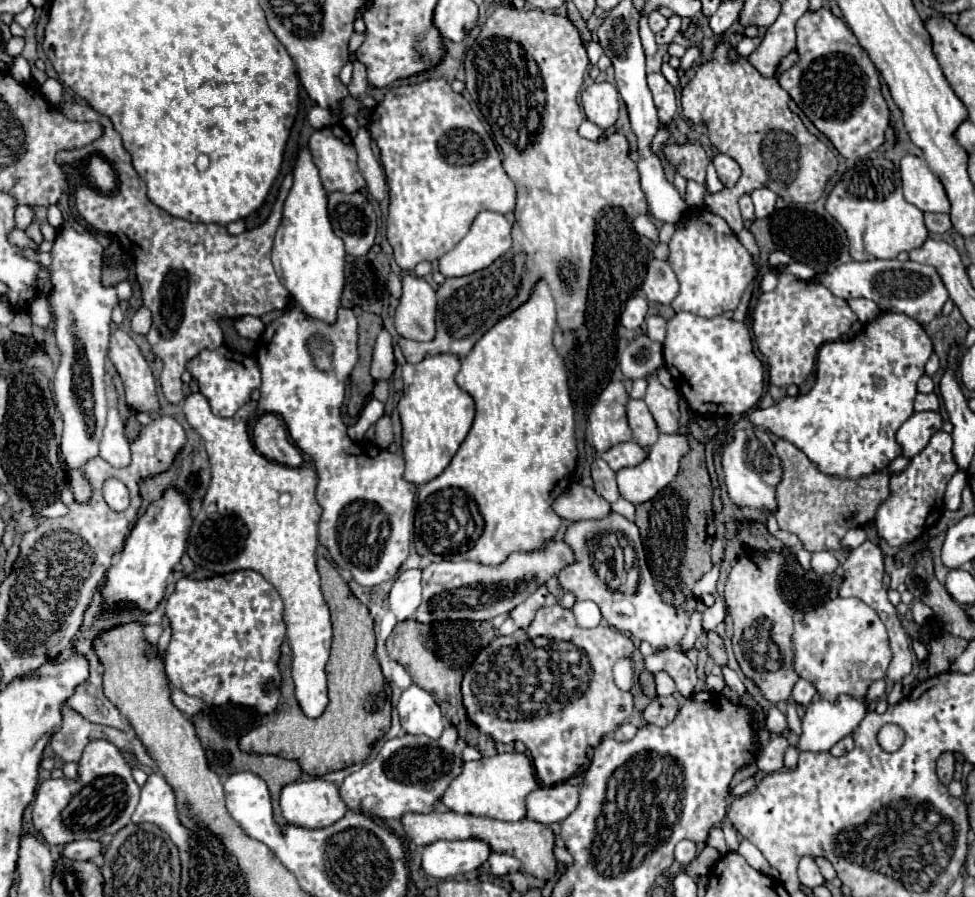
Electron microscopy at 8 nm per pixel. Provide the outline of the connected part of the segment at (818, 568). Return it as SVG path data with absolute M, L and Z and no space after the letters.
M814 552L812 554L812 562L810 562L810 568L816 572L816 574L832 574L836 568L838 568L838 560L834 558L832 552Z

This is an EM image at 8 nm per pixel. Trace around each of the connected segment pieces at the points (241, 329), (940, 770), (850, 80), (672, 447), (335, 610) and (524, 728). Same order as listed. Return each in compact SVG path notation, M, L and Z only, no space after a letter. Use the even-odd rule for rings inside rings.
M240 316L234 320L234 330L242 336L242 338L250 338L250 340L258 340L264 332L264 324L260 318L254 316Z
M944 752L938 762L936 762L936 774L938 780L948 786L952 782L952 774L954 774L954 754L952 752Z
M828 8L816 12L806 12L796 24L796 52L798 64L778 76L778 84L790 94L796 106L806 114L806 118L834 144L844 158L864 158L886 142L886 128L890 124L888 104L880 90L880 76L866 50L858 44L852 30L842 18L836 18Z
M660 434L658 442L654 444L654 450L650 450L648 458L634 466L634 468L622 468L618 470L618 488L622 498L626 498L632 504L642 504L646 500L652 500L662 488L666 488L678 474L678 462L680 458L690 452L688 436L686 434Z
M318 560L318 572L322 580L322 594L330 608L332 620L332 650L326 662L326 676L328 676L328 708L320 718L308 718L300 710L294 684L290 676L292 654L290 646L284 640L280 648L278 668L282 672L280 682L280 702L276 712L270 720L248 734L244 734L238 742L242 752L256 752L256 754L276 754L282 758L296 760L302 772L322 778L326 772L336 772L346 766L364 762L370 752L372 744L380 740L390 730L390 686L380 672L380 664L374 656L376 638L374 638L374 622L366 606L362 606L350 592L348 584L342 582L338 570L326 560Z
M560 604L540 608L526 630L496 638L480 650L466 670L462 680L466 716L494 742L510 744L522 740L532 754L542 786L566 782L586 764L588 750L596 748L606 734L614 732L632 714L632 694L622 692L612 678L614 662L624 656L630 658L632 652L632 640L610 626L584 630L572 622L572 610ZM532 636L538 638L532 640ZM584 688L586 692L582 692Z

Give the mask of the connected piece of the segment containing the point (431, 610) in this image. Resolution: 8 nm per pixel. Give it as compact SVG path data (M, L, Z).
M550 540L536 552L516 552L500 566L482 566L478 562L452 562L442 560L422 570L422 604L416 610L420 624L444 622L444 620L492 620L502 612L514 610L524 602L538 586L558 574L562 568L574 564L574 552L562 540Z

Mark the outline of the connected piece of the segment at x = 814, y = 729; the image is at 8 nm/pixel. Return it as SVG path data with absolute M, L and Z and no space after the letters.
M840 696L838 704L830 704L826 700L812 702L806 708L806 714L802 718L802 734L798 738L798 750L802 752L828 752L838 740L852 734L852 730L860 724L860 720L866 716L868 708L864 706L864 698L850 698Z

